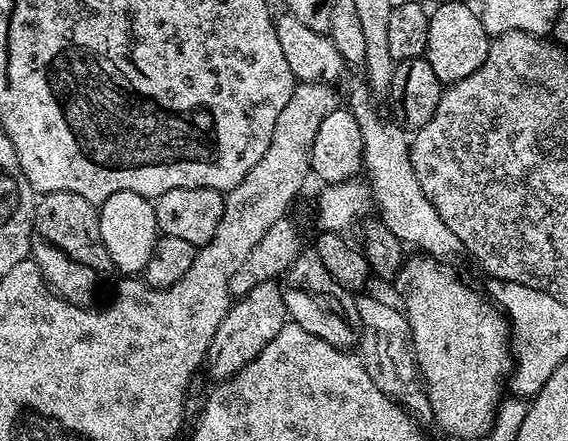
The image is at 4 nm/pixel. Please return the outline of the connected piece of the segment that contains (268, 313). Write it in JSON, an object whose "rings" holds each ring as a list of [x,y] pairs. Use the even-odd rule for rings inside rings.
{"rings":[[[277,280],[260,283],[248,291],[246,297],[239,297],[224,315],[216,335],[210,341],[210,350],[206,353],[205,372],[210,372],[211,382],[221,383],[243,369],[287,324],[288,314],[282,298],[282,286]]]}

